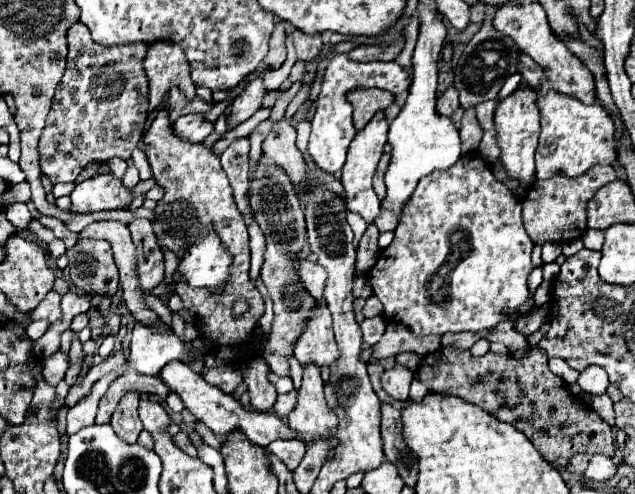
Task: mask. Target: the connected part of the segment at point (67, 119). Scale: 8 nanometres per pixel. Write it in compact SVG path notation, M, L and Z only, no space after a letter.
M73 24L67 32L67 68L57 86L51 112L39 140L41 172L53 182L73 182L79 172L93 162L111 158L131 158L131 150L141 142L149 108L149 80L143 70L147 46L123 44L115 48L99 46L91 40L87 26Z

